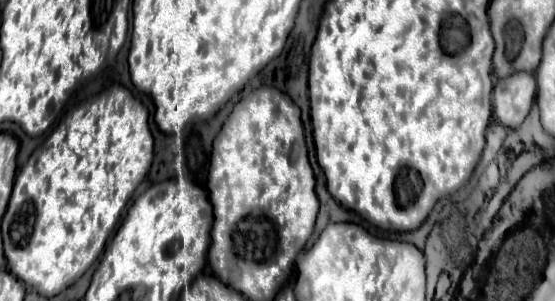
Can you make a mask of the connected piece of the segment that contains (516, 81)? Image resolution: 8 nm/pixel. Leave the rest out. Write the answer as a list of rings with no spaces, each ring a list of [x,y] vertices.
[[[519,71],[499,77],[493,89],[493,117],[505,127],[517,127],[527,117],[535,99],[535,75]]]

